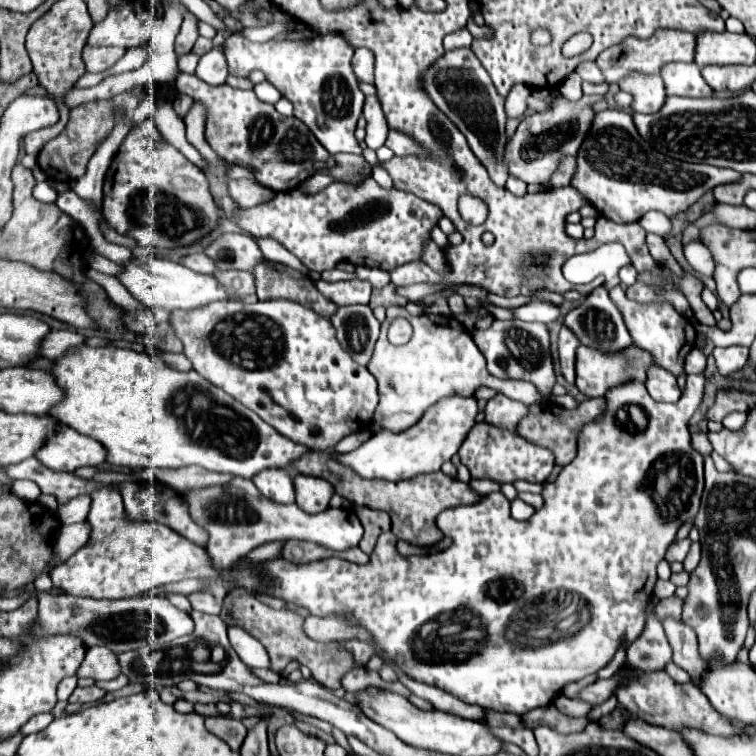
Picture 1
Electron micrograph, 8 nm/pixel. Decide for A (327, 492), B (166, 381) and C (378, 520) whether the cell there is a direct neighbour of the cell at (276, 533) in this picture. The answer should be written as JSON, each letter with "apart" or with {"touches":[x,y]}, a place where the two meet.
{"A":{"touches":[309,511]},"B":{"touches":[242,477]},"C":{"touches":[362,526]}}

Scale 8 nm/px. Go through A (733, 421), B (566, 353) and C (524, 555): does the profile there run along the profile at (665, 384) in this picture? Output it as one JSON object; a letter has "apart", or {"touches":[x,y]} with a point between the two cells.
{"A":"apart","B":"apart","C":{"touches":[656,400]}}

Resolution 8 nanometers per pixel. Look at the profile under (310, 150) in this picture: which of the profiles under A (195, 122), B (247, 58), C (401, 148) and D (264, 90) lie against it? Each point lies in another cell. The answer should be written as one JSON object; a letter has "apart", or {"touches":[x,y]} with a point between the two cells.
{"A":{"touches":[204,133]},"B":{"touches":[314,135]},"C":"apart","D":{"touches":[260,100]}}

